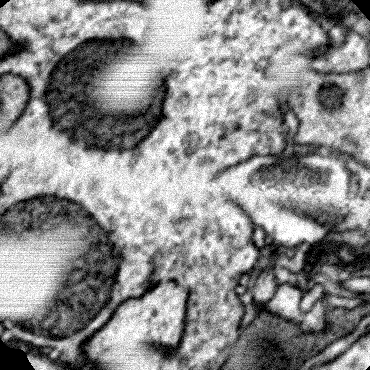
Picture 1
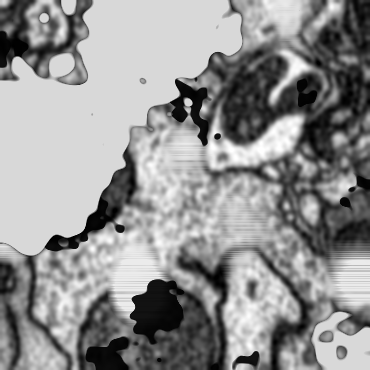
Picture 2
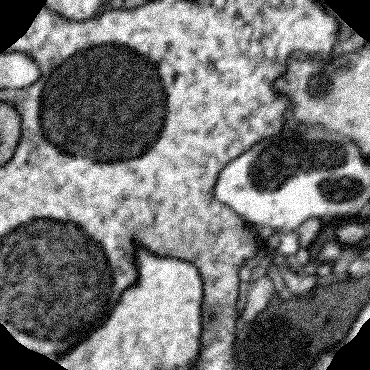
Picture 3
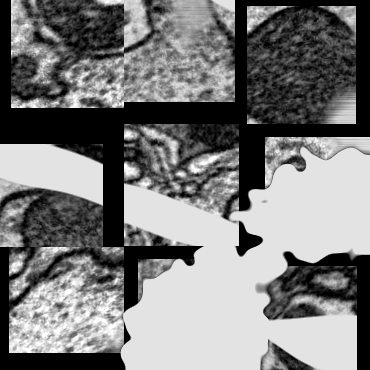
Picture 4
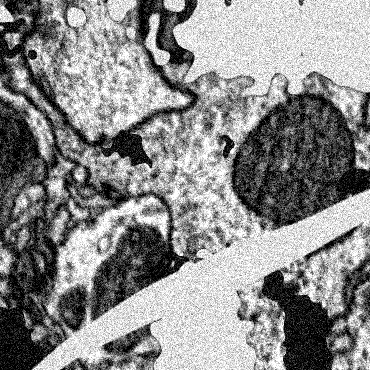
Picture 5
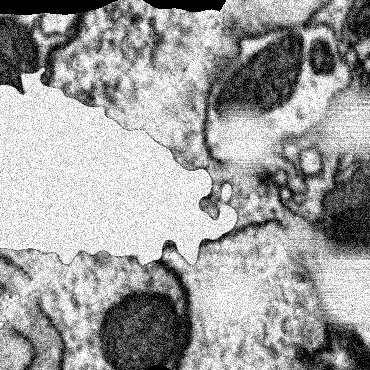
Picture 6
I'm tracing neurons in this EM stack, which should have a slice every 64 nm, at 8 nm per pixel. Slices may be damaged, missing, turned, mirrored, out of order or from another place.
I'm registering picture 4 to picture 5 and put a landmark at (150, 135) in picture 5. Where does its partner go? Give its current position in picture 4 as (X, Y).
(210, 38)

